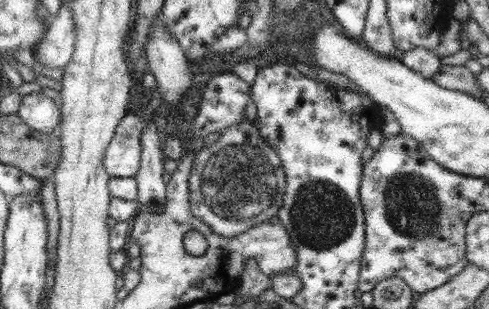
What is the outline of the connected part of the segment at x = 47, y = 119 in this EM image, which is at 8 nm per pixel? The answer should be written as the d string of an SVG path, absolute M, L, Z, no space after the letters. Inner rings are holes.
M41 92L22 96L16 116L29 127L45 135L54 135L59 121L59 104Z

